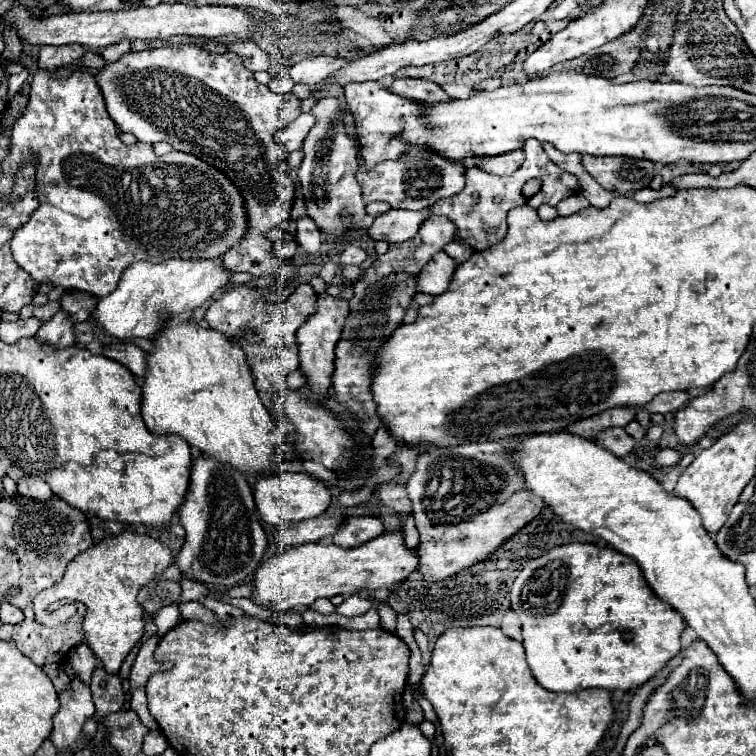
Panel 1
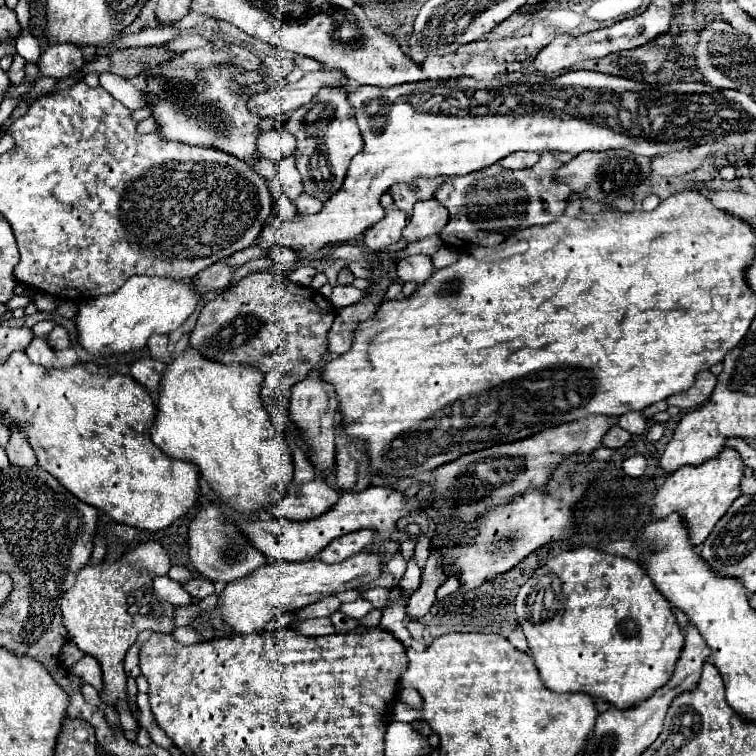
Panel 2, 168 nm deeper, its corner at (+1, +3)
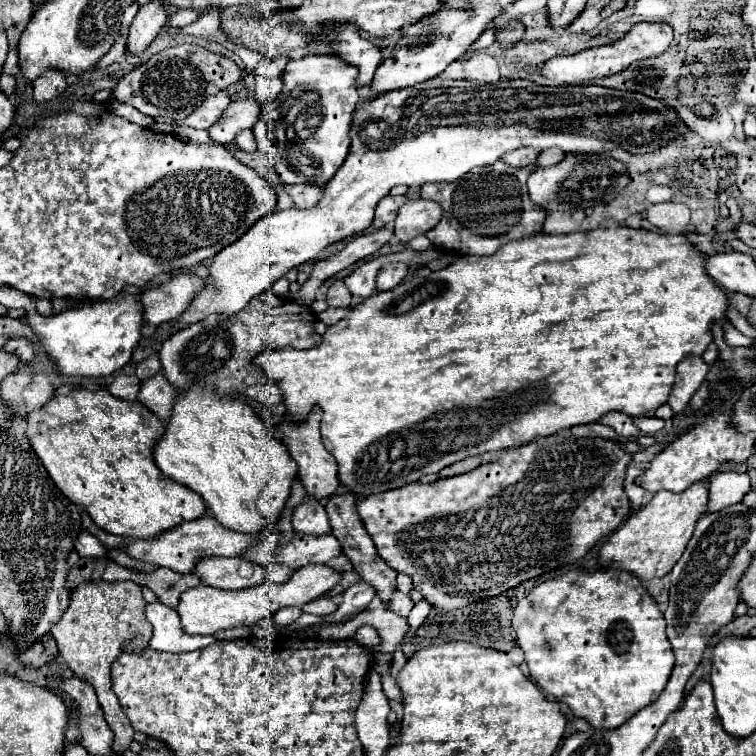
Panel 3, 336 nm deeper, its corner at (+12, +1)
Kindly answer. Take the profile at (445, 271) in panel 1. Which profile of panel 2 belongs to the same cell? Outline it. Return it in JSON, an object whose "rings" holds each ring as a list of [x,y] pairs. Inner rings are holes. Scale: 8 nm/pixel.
{"rings":[[[417,254],[417,256],[409,256],[397,262],[397,276],[401,282],[417,282],[423,284],[427,280],[427,276],[433,274],[433,262],[429,256],[425,254]]]}

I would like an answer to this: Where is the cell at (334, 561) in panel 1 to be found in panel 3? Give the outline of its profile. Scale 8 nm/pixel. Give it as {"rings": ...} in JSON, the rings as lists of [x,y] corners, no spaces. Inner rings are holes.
{"rings":[[[310,564],[310,566],[298,568],[282,584],[262,582],[262,584],[256,584],[256,586],[244,588],[244,590],[218,590],[218,588],[200,584],[182,594],[176,612],[180,614],[182,628],[188,634],[214,634],[214,632],[226,630],[226,628],[252,626],[258,620],[272,616],[282,606],[304,606],[304,604],[320,598],[330,588],[334,588],[340,580],[342,580],[342,572],[328,568],[324,564]]]}

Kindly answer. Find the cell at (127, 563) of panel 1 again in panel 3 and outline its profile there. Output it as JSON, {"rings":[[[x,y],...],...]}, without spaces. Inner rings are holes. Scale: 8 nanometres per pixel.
{"rings":[[[82,582],[78,584],[70,594],[70,604],[66,608],[66,614],[62,620],[52,626],[50,634],[54,636],[58,644],[58,652],[64,660],[64,664],[80,678],[88,680],[98,696],[98,702],[104,710],[104,718],[108,726],[114,732],[114,750],[120,754],[122,750],[130,748],[132,732],[128,716],[124,714],[116,694],[112,692],[112,680],[110,680],[110,666],[112,662],[126,650],[142,650],[148,646],[152,636],[152,624],[146,622],[144,616],[146,600],[142,596],[142,588],[134,582]]]}

